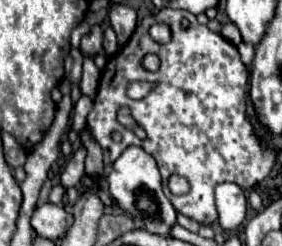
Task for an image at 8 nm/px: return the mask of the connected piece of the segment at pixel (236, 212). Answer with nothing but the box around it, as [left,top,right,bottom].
[215,182,247,230]

